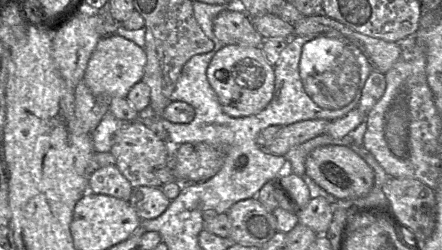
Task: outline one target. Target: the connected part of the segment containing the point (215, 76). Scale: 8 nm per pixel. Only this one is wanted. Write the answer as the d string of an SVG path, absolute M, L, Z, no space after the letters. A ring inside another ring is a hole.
M224 46L211 60L206 75L223 112L230 117L257 114L272 100L275 87L274 66L266 60L261 47Z

